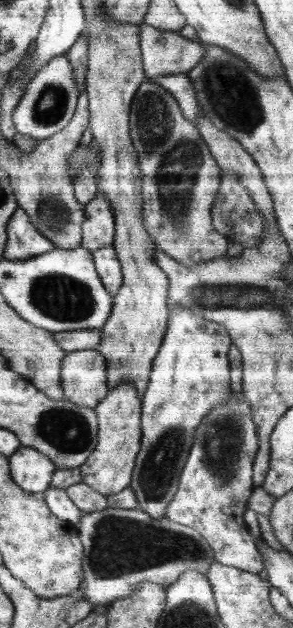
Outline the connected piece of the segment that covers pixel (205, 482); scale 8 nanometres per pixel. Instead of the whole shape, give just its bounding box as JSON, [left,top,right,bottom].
[165,392,264,574]

